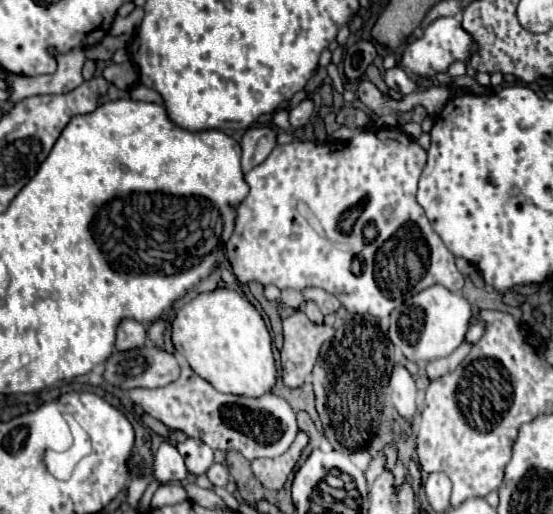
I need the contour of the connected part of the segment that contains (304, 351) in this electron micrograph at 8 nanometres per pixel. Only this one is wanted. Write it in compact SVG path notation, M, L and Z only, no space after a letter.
M295 311L291 317L283 319L283 381L289 387L299 387L311 377L311 369L317 361L319 349L325 341L333 337L333 327L317 325L307 319L303 311Z

